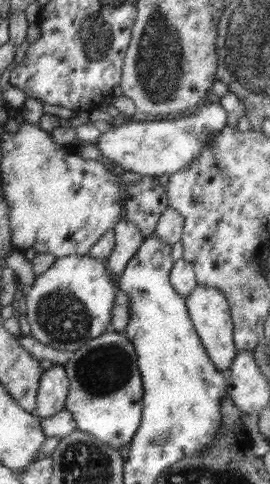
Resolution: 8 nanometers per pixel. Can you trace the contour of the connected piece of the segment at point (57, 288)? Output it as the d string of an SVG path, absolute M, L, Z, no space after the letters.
M88 255L60 257L50 268L35 276L34 284L26 290L26 320L30 333L42 345L72 354L109 331L112 308L120 292L119 279L108 273L106 259Z

